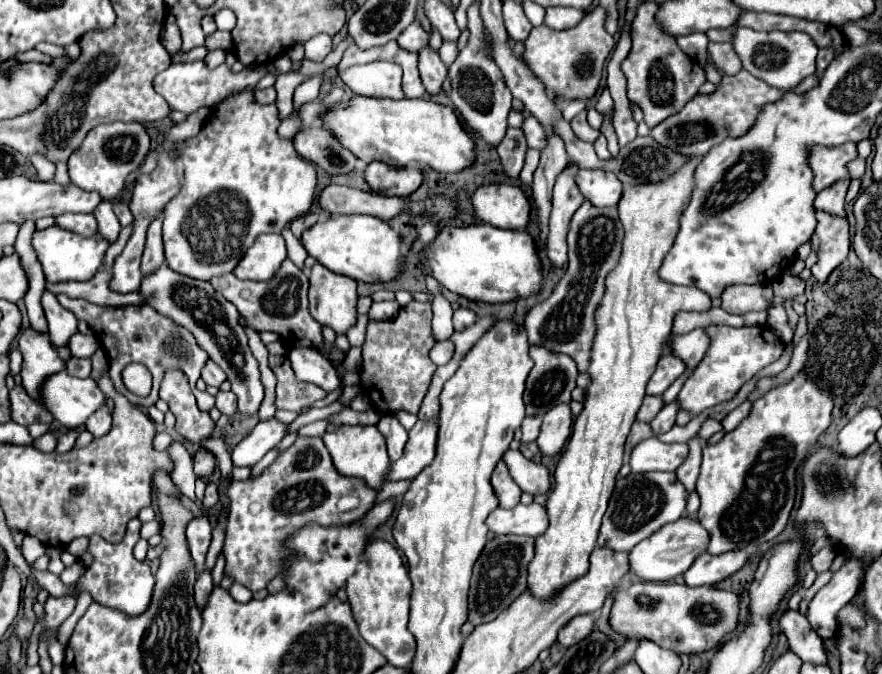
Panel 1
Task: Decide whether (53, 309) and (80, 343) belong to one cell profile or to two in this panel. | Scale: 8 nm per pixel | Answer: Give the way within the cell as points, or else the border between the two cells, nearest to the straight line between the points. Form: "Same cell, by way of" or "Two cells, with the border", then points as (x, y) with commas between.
Two cells, with the border (68, 346), (69, 340), (78, 332)

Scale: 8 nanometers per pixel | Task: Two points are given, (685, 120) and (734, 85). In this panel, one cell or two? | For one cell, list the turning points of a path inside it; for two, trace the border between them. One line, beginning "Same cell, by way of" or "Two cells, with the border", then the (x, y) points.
Same cell, by way of (730, 100), (732, 93)

